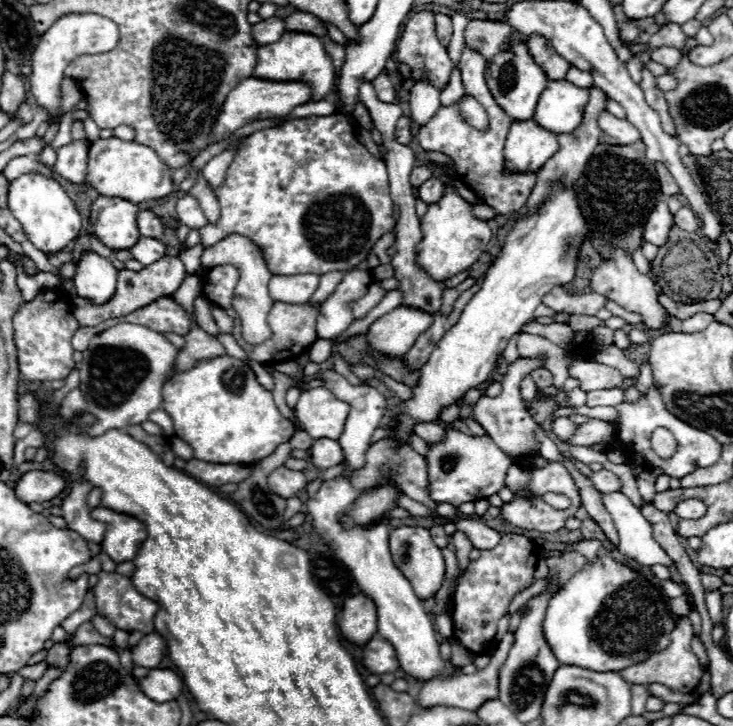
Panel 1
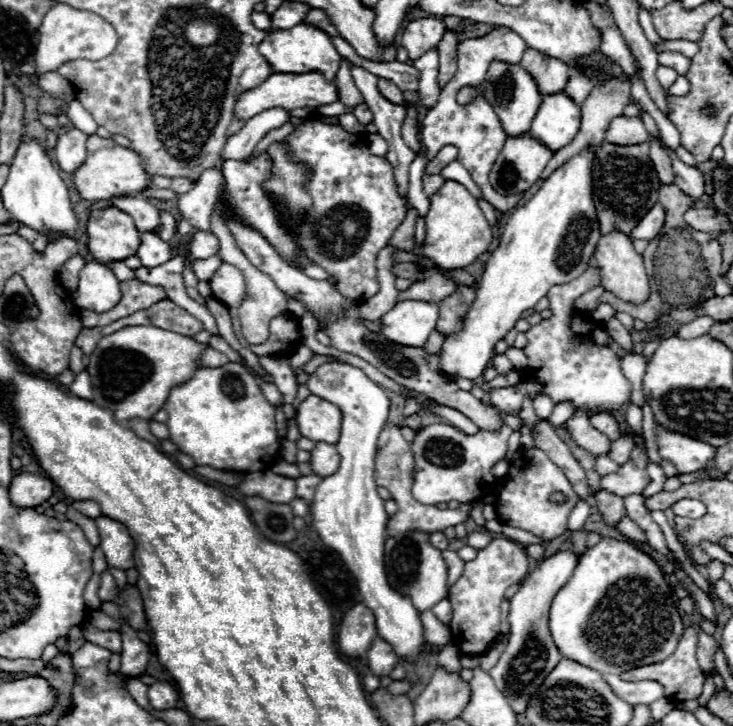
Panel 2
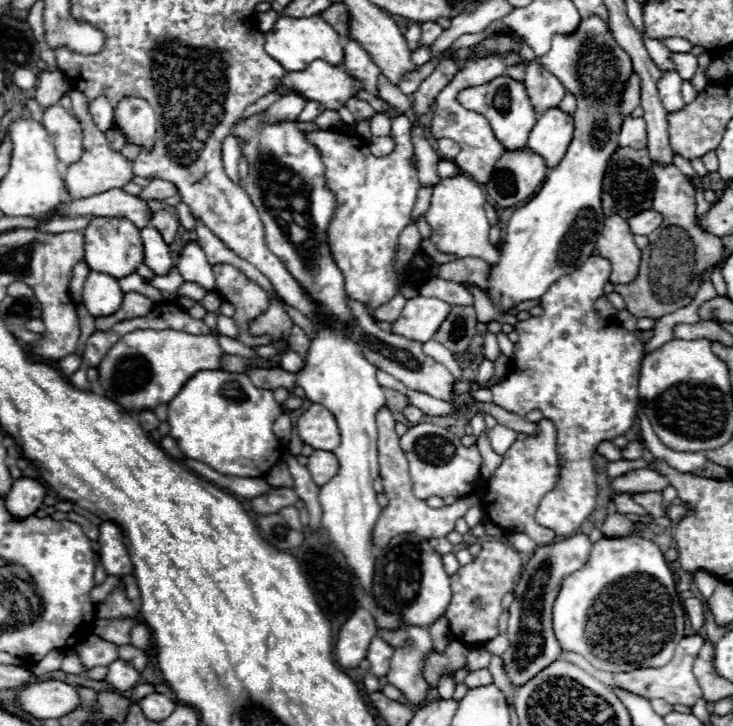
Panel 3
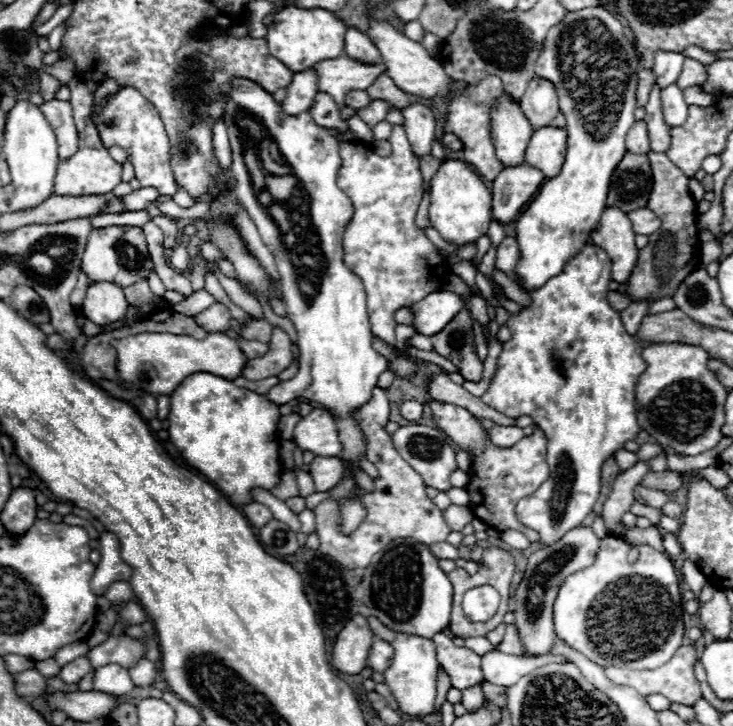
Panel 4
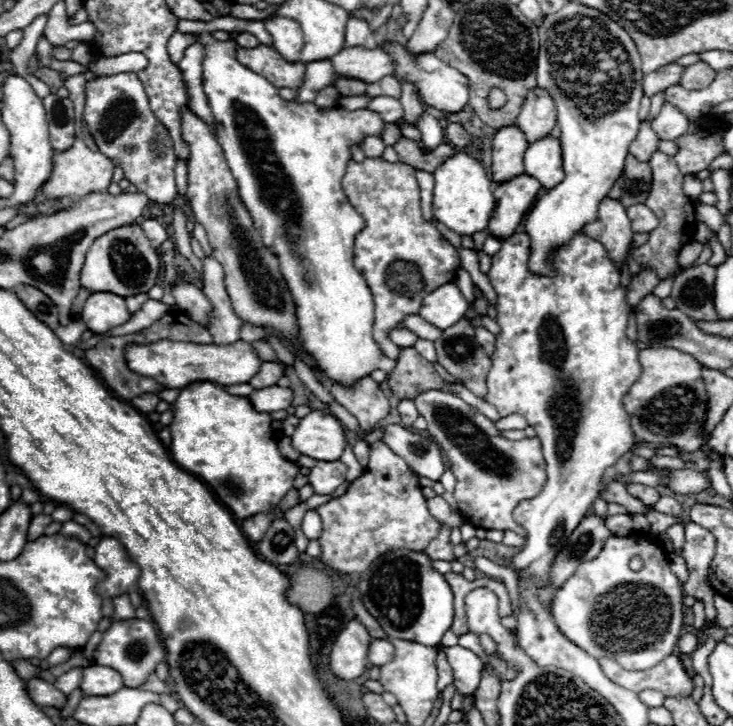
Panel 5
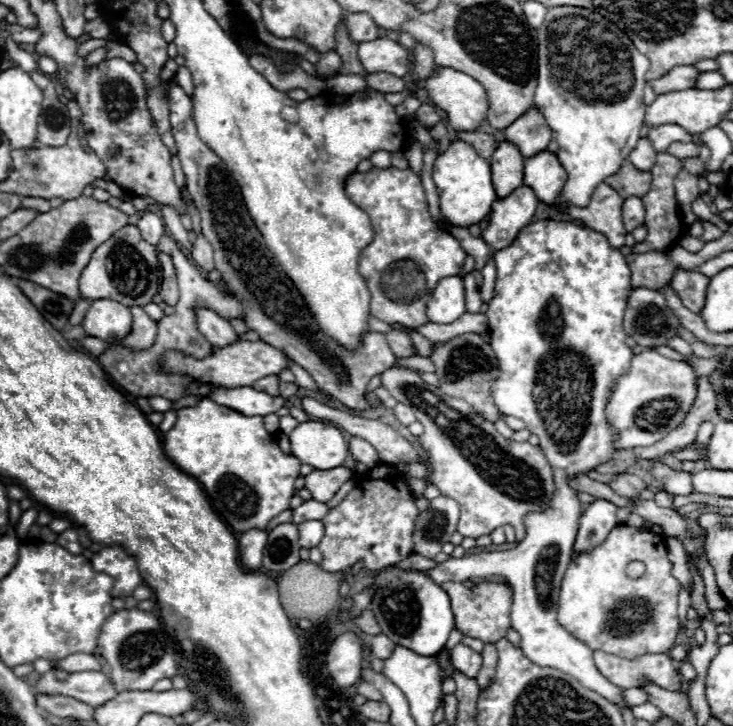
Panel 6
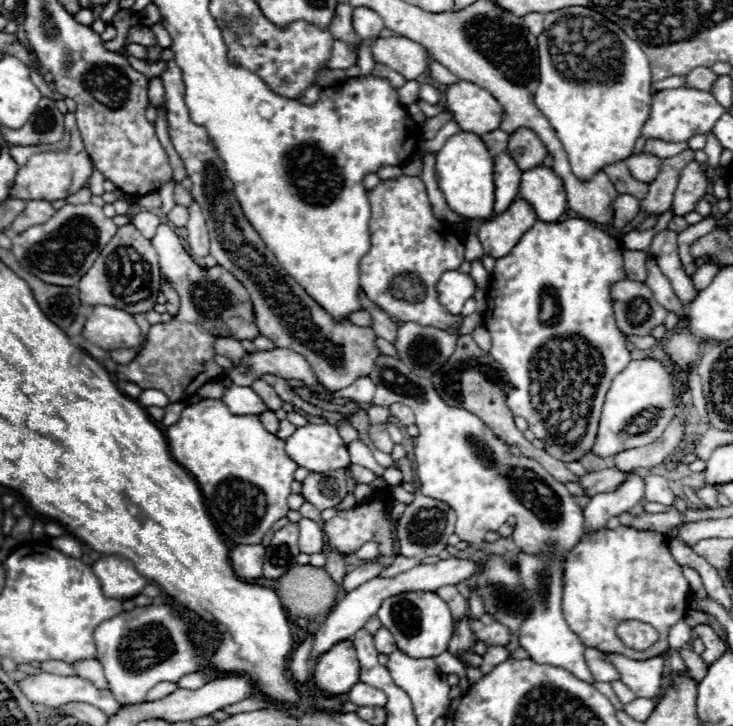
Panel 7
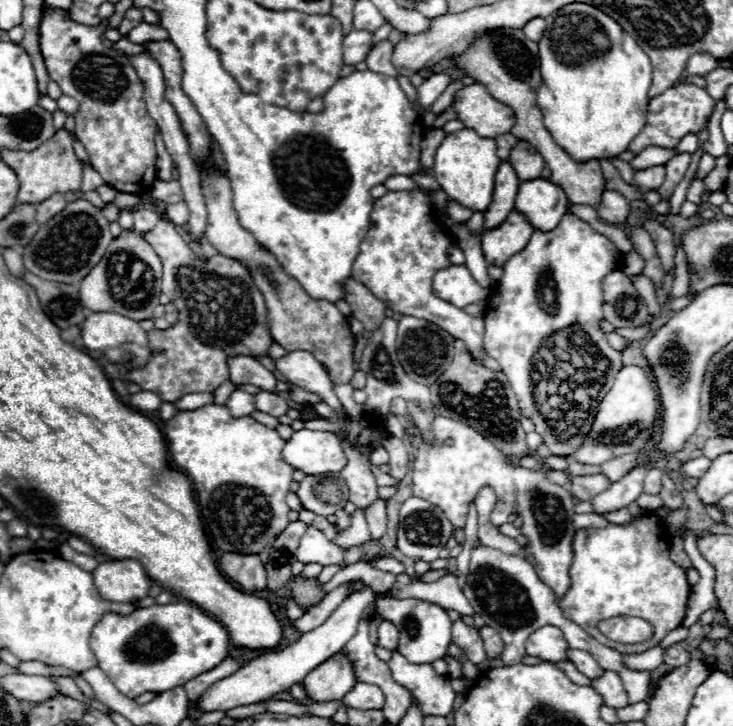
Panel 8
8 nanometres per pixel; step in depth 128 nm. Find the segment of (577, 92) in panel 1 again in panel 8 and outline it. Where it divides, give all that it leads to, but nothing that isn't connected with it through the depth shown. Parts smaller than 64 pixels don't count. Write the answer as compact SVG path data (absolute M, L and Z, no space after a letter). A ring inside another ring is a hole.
M536 178L520 184L514 210L524 214L536 230L548 232L554 230L566 214L566 202L562 190L544 178Z

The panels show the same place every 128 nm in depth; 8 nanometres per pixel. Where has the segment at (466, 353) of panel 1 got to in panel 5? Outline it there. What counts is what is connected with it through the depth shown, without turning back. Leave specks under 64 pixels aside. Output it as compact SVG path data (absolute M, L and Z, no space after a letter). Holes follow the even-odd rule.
M566 4L562 10L546 16L538 34L538 88L544 88L556 104L566 176L530 208L526 232L532 238L530 270L536 274L552 274L550 254L570 242L586 222L598 218L598 202L608 196L624 170L628 148L642 124L638 112L644 96L644 74L634 40L600 10Z

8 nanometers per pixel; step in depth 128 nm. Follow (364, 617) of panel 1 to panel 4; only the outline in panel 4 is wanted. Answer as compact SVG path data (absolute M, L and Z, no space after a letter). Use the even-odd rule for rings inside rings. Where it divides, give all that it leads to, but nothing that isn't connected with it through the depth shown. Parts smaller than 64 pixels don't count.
M354 616L342 628L334 642L332 666L342 674L360 674L368 664L368 652L374 642L374 634L364 616Z

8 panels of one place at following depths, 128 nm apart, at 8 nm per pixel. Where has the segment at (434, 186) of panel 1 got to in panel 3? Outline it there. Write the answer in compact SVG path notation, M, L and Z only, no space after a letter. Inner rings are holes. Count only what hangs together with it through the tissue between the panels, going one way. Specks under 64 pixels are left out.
M414 122L412 130L410 130L410 140L412 140L412 146L414 146L414 156L416 156L416 166L418 166L418 178L422 182L422 188L418 190L418 200L416 200L414 214L412 214L411 218L411 221L415 221L418 216L422 216L428 210L432 186L438 184L440 176L436 172L438 154L436 154L436 150L428 142L426 126L420 124L420 122Z

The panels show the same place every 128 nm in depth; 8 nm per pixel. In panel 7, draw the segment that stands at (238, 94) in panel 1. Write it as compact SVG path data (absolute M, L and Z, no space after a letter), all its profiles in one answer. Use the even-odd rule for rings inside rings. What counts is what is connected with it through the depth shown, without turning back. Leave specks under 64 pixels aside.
M404 36L396 38L378 38L372 46L372 56L376 62L382 62L402 74L406 80L418 78L430 62L430 52Z

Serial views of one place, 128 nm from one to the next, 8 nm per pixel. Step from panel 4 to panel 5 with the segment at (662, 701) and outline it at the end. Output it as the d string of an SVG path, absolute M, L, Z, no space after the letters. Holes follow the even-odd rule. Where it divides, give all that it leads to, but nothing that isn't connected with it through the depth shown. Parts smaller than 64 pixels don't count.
M642 690L640 694L640 700L642 702L646 702L646 706L650 708L650 706L662 706L662 698L666 698L662 692L658 692L658 690Z

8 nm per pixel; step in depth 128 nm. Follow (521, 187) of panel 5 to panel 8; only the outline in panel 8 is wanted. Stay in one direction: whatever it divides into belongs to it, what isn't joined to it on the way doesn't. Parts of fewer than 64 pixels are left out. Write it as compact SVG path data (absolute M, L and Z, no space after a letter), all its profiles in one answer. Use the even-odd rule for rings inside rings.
M512 210L510 218L506 218L506 222L498 226L498 230L490 230L482 234L484 238L482 250L484 250L486 262L492 266L504 266L504 262L510 256L514 256L528 244L532 232L534 228L526 222L526 218L516 210Z

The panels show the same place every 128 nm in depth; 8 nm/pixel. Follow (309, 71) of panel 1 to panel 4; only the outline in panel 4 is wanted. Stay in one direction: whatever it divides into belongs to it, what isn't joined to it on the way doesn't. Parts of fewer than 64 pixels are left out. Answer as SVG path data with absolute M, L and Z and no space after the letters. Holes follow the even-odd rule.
M290 4L274 16L272 24L268 24L266 42L274 58L290 66L290 70L300 72L300 70L312 68L316 62L342 56L344 54L344 32L346 32L346 24L338 20L334 12L324 10L324 8L306 10L306 8L298 8Z

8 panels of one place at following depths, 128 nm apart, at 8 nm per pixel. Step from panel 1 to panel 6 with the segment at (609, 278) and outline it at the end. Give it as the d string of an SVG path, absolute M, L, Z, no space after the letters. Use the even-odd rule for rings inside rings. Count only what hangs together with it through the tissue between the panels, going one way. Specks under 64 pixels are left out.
M602 182L596 186L586 208L578 208L570 204L568 214L574 220L580 220L584 226L604 234L612 242L612 246L622 248L624 238L628 234L622 224L622 202L624 198L620 198L614 188Z

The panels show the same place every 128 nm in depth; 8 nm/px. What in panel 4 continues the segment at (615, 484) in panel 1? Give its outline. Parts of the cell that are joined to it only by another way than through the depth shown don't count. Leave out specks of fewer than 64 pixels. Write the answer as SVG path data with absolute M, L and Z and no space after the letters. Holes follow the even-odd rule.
M650 472L640 484L646 486L646 488L654 488L654 490L676 492L676 490L682 488L684 478L678 472Z

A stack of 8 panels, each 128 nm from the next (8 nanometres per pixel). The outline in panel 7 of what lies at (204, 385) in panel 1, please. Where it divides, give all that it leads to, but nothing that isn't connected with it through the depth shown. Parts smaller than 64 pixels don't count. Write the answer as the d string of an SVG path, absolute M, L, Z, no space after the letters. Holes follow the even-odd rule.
M202 400L184 408L180 420L166 428L166 438L172 458L182 468L186 468L200 484L204 504L214 518L214 524L230 542L234 542L234 546L260 544L272 524L284 518L290 510L286 500L292 494L290 484L294 482L294 472L298 464L286 456L284 440L276 434L268 434L258 416L234 416L222 400Z

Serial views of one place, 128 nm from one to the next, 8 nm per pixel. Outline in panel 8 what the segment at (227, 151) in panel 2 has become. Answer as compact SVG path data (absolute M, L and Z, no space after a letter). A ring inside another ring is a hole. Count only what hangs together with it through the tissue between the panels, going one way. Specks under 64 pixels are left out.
M352 30L344 38L344 64L358 64L364 62L372 50L372 36L370 30Z

